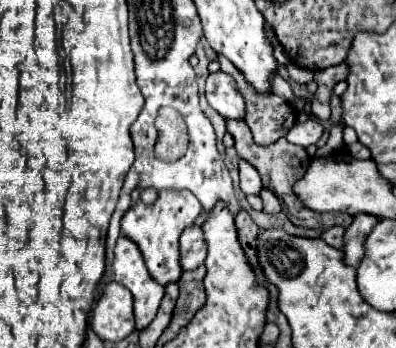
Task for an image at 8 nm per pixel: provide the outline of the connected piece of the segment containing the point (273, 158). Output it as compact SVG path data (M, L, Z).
M228 121L228 133L234 137L234 147L238 151L238 155L248 161L262 177L262 185L264 189L270 189L272 193L276 193L276 197L280 199L284 211L288 209L288 219L296 225L296 227L306 227L306 229L330 229L334 225L340 225L340 227L348 227L352 223L352 217L348 213L316 213L316 211L310 211L306 209L300 199L294 195L292 191L292 185L304 177L308 165L310 165L310 157L306 153L304 147L298 147L298 145L292 145L288 143L284 137L280 141L276 141L274 145L270 147L260 147L256 143L252 143L252 133L248 129L248 125L244 121Z

